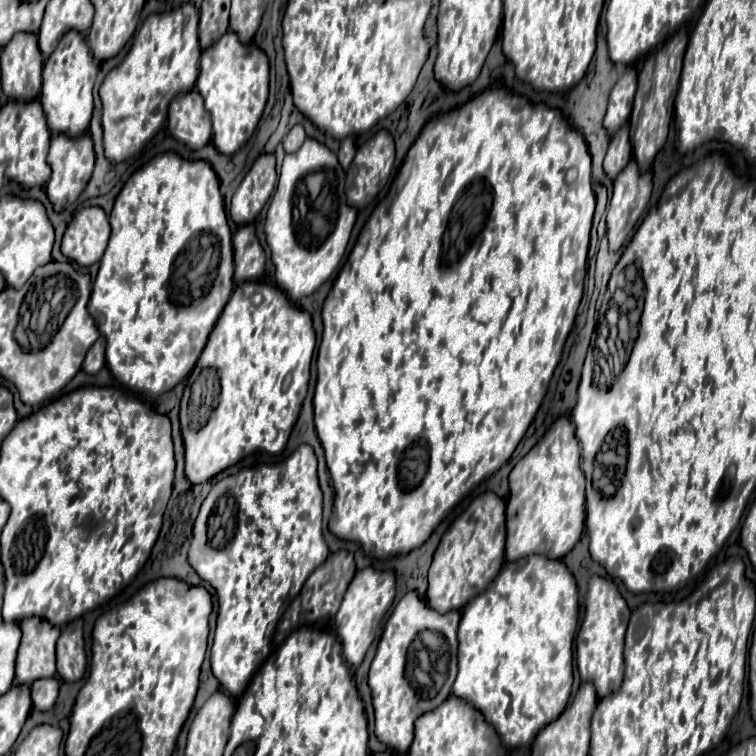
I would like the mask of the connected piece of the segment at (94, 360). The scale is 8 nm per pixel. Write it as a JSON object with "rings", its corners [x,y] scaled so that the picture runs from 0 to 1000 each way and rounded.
{"rings":[[[132,444],[119,458],[119,463],[114,466],[114,474],[111,474],[111,481],[108,481],[108,489],[114,495],[127,495],[138,484],[138,460],[140,460],[140,447]]]}

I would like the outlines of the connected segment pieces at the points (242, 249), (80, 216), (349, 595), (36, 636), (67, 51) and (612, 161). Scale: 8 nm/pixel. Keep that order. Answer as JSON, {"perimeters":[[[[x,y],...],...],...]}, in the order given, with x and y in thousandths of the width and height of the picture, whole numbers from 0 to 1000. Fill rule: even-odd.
{"perimeters":[[[[323,296],[307,315],[310,325],[310,368],[315,373],[323,370],[344,370],[349,362],[349,331],[339,315],[339,307],[331,296]]],[[[130,272],[108,275],[98,283],[85,307],[82,336],[106,352],[119,352],[135,341],[143,312],[146,296],[138,278]]],[[[481,751],[476,757],[471,757],[466,770],[460,772],[450,807],[444,810],[442,825],[444,825],[447,844],[452,849],[452,865],[463,881],[476,881],[476,876],[481,873],[487,854],[503,836],[505,817],[508,817],[511,807],[516,804],[521,786],[524,786],[521,757],[497,757],[497,754]]],[[[32,817],[26,823],[29,849],[21,870],[21,899],[29,905],[45,902],[50,894],[74,892],[71,852],[79,841],[79,831],[69,828],[58,817]]],[[[93,40],[82,48],[74,66],[58,82],[53,135],[69,175],[87,175],[93,183],[98,183],[98,180],[108,180],[108,175],[116,172],[122,146],[124,146],[122,114],[127,101],[127,85],[119,79],[122,77],[119,77],[119,63],[114,58],[114,50],[106,42]]],[[[825,164],[810,183],[799,206],[799,228],[812,235],[836,209],[833,183],[831,183],[831,164]]]]}

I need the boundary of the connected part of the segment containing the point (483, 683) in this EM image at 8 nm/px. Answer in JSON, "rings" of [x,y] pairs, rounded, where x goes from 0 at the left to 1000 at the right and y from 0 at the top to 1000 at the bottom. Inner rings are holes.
{"rings":[[[696,735],[688,743],[669,743],[661,754],[661,759],[648,770],[648,775],[624,791],[624,796],[619,796],[611,807],[611,817],[608,817],[608,831],[606,831],[606,894],[601,902],[601,918],[608,923],[622,926],[622,931],[627,931],[627,937],[638,939],[638,944],[643,947],[643,952],[656,963],[656,968],[664,976],[664,984],[669,989],[690,989],[698,992],[706,974],[712,971],[714,963],[720,963],[728,952],[738,950],[743,944],[743,939],[749,937],[751,926],[754,926],[754,910],[757,910],[757,847],[759,839],[765,833],[765,778],[759,770],[759,762],[751,757],[751,751],[746,749],[743,741],[730,741],[722,735]]]}

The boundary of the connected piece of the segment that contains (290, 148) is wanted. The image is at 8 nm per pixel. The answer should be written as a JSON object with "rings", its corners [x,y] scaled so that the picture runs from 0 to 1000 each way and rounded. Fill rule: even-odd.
{"rings":[[[392,164],[384,175],[381,175],[381,180],[376,183],[376,198],[378,201],[392,201],[397,193],[399,193],[399,188],[405,185],[405,175],[402,175],[402,169],[397,167],[397,164]]]}

